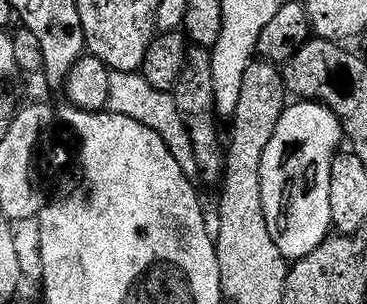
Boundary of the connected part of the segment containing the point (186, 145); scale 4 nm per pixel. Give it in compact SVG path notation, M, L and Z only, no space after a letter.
M113 72L110 76L108 110L114 114L130 116L130 120L138 120L138 124L146 124L148 131L158 132L158 136L162 136L166 148L170 148L174 160L178 160L183 174L198 175L194 144L190 144L188 129L184 127L184 121L178 112L178 104L169 91L154 88L139 72Z

